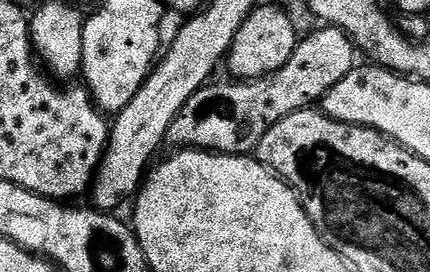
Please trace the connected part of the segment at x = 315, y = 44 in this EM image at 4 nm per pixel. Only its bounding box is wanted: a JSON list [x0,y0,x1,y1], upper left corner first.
[167,27,358,154]

